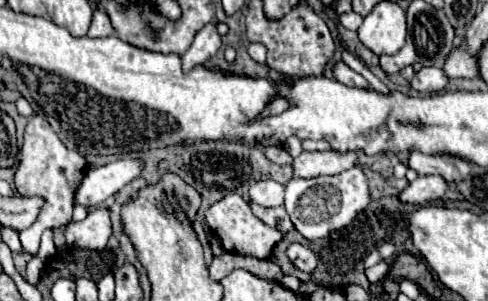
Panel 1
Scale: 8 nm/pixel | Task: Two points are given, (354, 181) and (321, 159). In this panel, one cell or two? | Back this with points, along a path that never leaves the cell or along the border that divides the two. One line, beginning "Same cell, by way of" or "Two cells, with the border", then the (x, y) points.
Two cells, with the border (294, 177), (308, 179), (317, 178), (318, 176), (336, 175), (358, 165)

